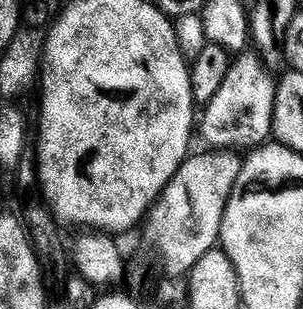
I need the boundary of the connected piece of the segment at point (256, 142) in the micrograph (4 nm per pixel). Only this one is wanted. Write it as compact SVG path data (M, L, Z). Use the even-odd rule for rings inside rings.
M248 55L238 56L233 62L229 75L226 76L225 83L221 85L210 104L204 110L199 123L199 132L206 145L211 149L242 149L241 147L257 147L264 144L267 139L259 133L255 133L253 125L251 125L251 117L255 113L255 109L265 109L263 105L267 103L269 113L274 115L275 99L276 99L276 78L269 77L268 73L259 63L260 58L247 57Z

